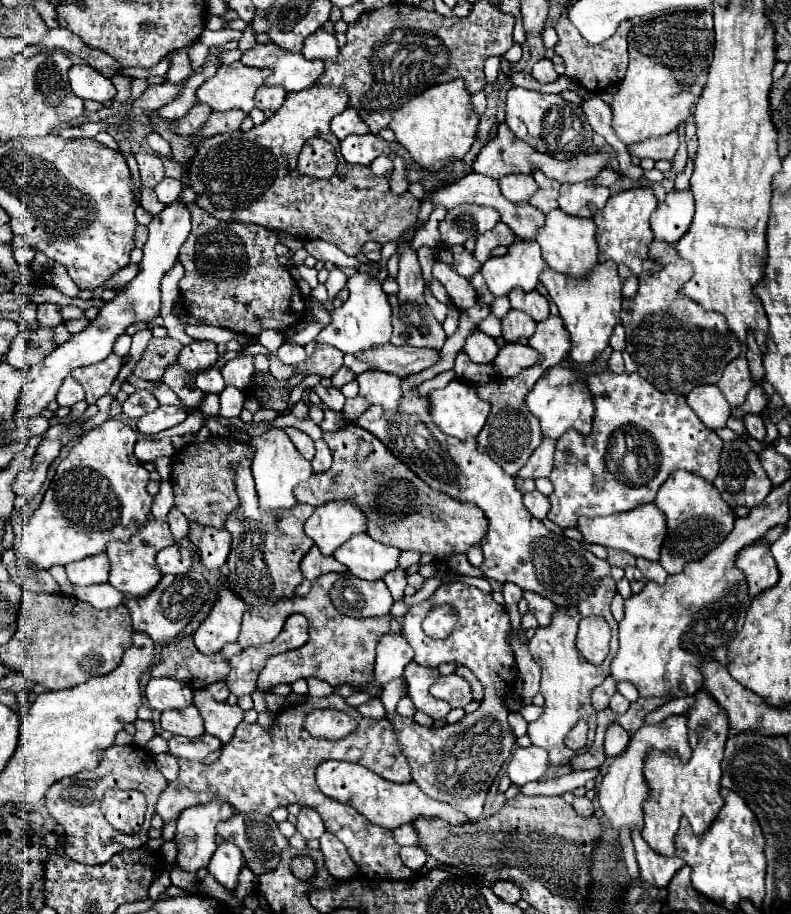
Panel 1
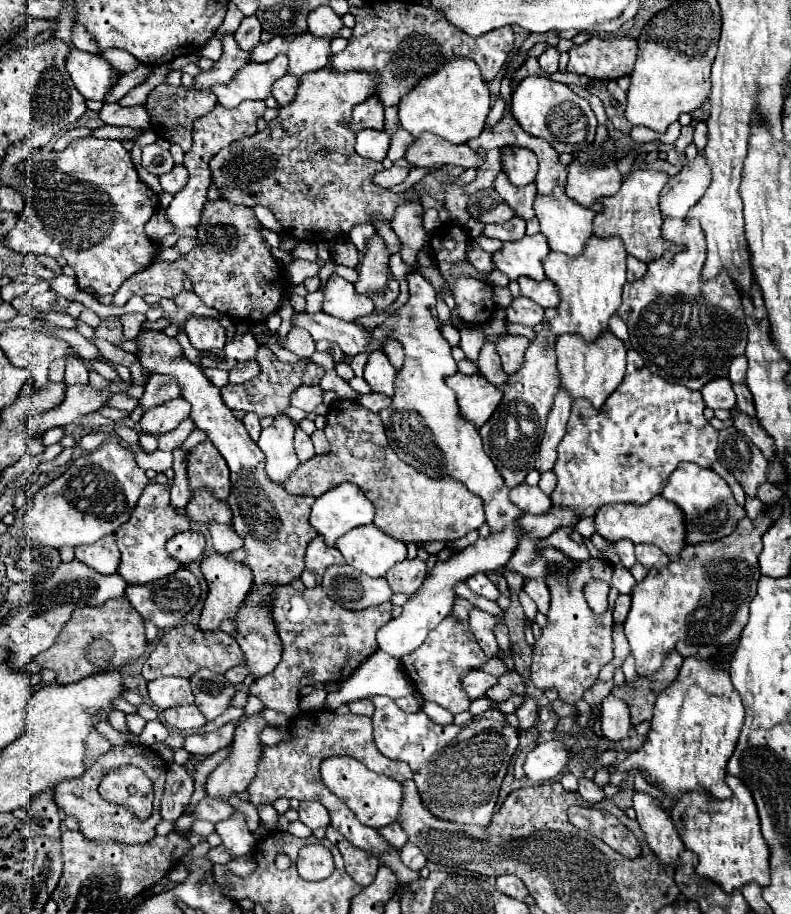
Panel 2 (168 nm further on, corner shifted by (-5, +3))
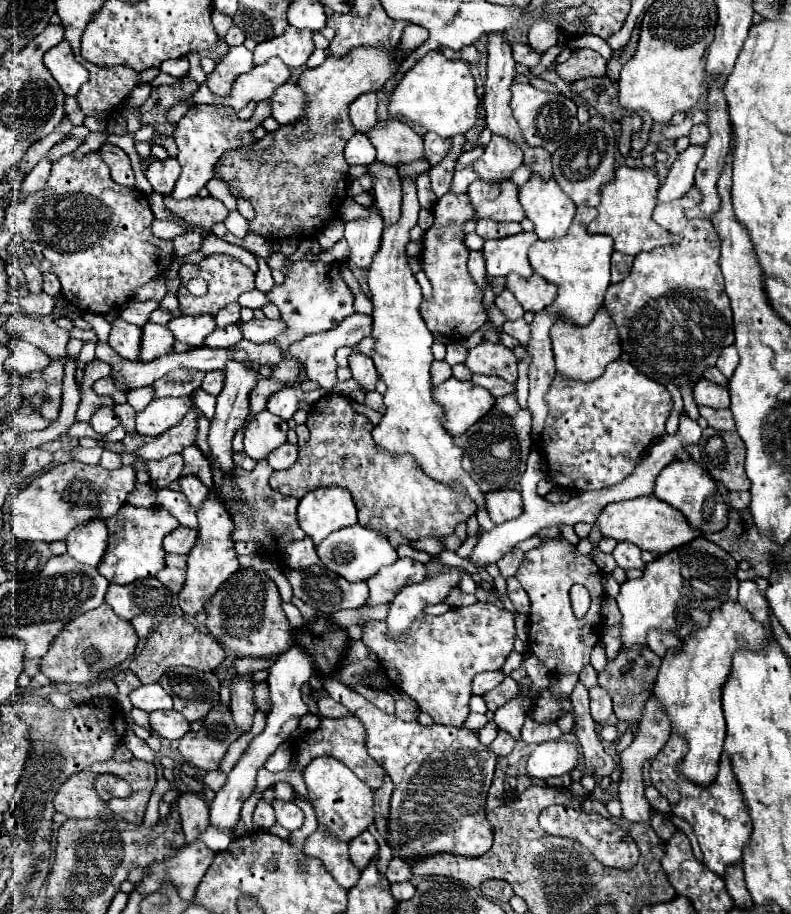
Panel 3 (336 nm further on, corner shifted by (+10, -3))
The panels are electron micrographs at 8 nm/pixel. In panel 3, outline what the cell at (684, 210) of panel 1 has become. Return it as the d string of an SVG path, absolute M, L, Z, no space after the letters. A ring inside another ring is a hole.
M690 145L686 151L682 151L676 157L676 161L672 163L672 167L668 171L666 181L658 189L658 195L656 195L658 203L670 203L674 199L680 199L692 189L694 171L696 171L696 165L702 155L704 155L702 147Z

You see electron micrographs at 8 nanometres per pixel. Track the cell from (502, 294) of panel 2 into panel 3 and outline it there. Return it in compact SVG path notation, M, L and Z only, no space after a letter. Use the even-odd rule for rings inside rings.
M470 251L470 255L468 255L468 271L470 271L474 283L476 283L480 289L484 289L484 287L486 287L488 273L486 273L482 251Z

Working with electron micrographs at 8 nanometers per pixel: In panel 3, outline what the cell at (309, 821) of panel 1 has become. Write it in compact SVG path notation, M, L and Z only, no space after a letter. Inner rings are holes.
M274 801L272 807L274 807L274 811L276 811L278 823L280 823L284 829L296 831L296 829L302 827L302 823L304 823L304 813L302 813L302 809L300 809L296 803L292 803L292 801L286 801L286 803Z

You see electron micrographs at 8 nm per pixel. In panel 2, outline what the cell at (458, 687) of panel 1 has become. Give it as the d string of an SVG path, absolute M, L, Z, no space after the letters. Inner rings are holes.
M469 671L465 677L463 677L463 689L467 691L467 695L471 699L477 699L477 697L483 697L485 691L489 687L493 687L497 683L497 677L493 677L491 673L485 673L485 671Z

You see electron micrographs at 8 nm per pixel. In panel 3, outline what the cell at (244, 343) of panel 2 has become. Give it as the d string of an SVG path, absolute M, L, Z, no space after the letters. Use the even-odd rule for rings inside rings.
M228 325L226 329L214 329L214 333L210 333L210 335L206 337L204 345L206 345L206 347L212 347L212 349L216 349L216 347L228 349L228 347L236 345L240 339L242 339L240 327L238 327L238 325Z

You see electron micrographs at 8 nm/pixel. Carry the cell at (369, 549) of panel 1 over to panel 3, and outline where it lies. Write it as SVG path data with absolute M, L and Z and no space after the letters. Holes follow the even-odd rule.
M358 523L352 527L344 527L338 529L336 533L330 533L320 545L318 545L318 557L322 559L322 563L332 569L334 573L346 577L348 581L366 581L368 577L376 575L380 567L384 565L392 565L398 555L396 549L388 543L386 537L380 537L376 531L364 529Z

